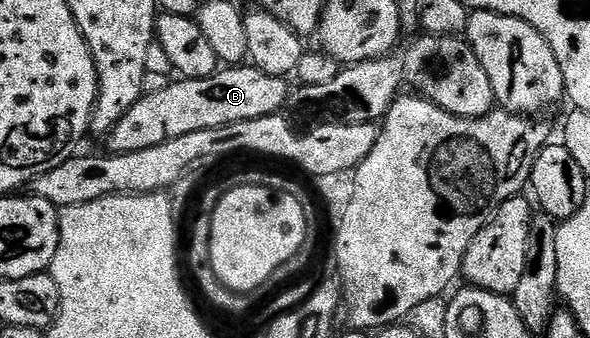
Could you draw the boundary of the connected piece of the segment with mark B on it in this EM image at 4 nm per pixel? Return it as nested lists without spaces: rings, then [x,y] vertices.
[[[243,63],[237,67],[222,67],[218,72],[204,79],[174,79],[163,89],[151,88],[112,127],[105,138],[105,148],[112,153],[131,153],[156,147],[168,139],[180,139],[180,135],[192,135],[192,131],[219,129],[232,123],[248,119],[272,117],[279,112],[281,105],[287,104],[291,86],[287,78],[268,75],[264,71]]]

